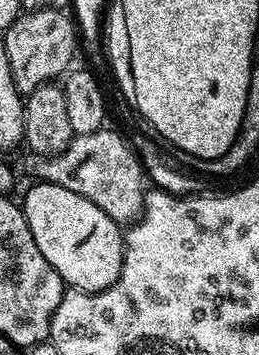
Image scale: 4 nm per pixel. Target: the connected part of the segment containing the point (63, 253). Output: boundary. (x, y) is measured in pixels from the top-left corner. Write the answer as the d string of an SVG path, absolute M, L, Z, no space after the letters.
M36 182L22 199L24 217L34 234L34 246L42 250L42 258L58 270L65 285L77 292L101 292L120 276L124 257L124 238L116 221L98 210L90 198L66 190L66 186Z

